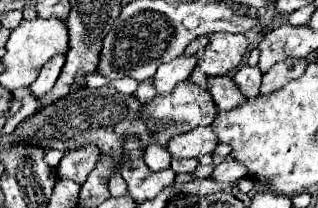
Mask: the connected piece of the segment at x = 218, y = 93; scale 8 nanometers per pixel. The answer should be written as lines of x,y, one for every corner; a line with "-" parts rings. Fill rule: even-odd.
194,69
192,75
190,75
190,81
194,81
194,83
204,81
206,87
210,89
210,93
212,93
212,99
214,99
216,107
222,109
222,111
234,109
234,107
238,107
238,105
246,99
246,97
238,91
238,87
234,85
234,81
232,81
228,75
208,77
208,75
204,75
202,71

